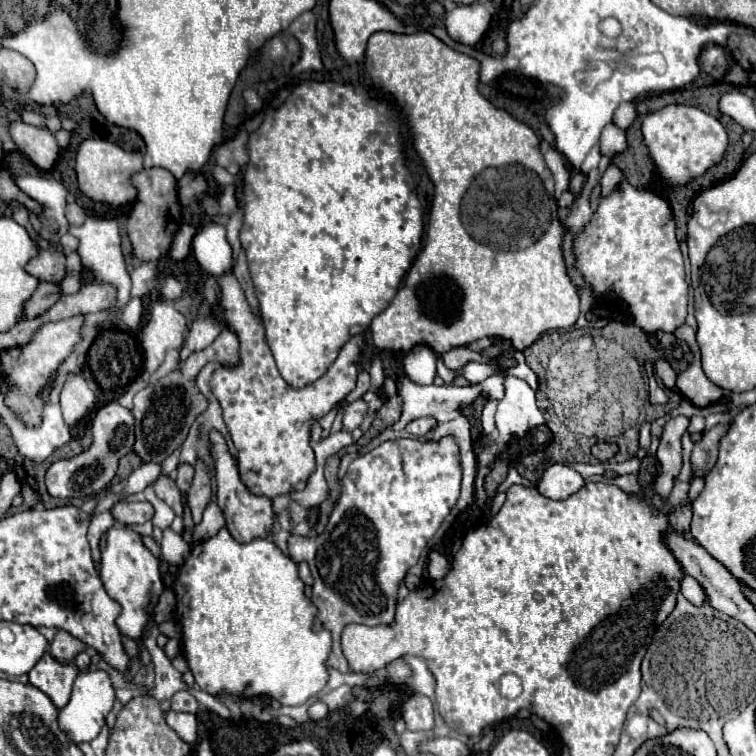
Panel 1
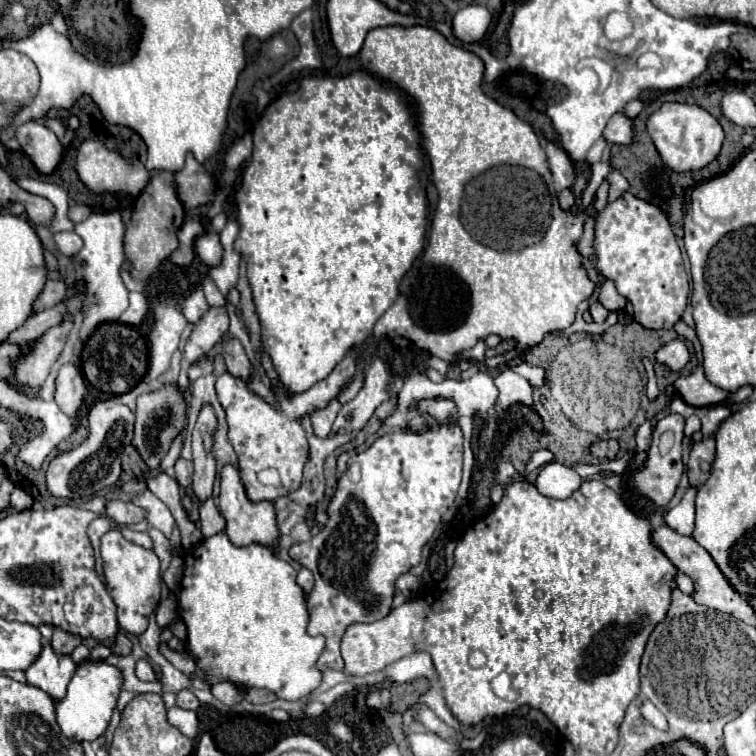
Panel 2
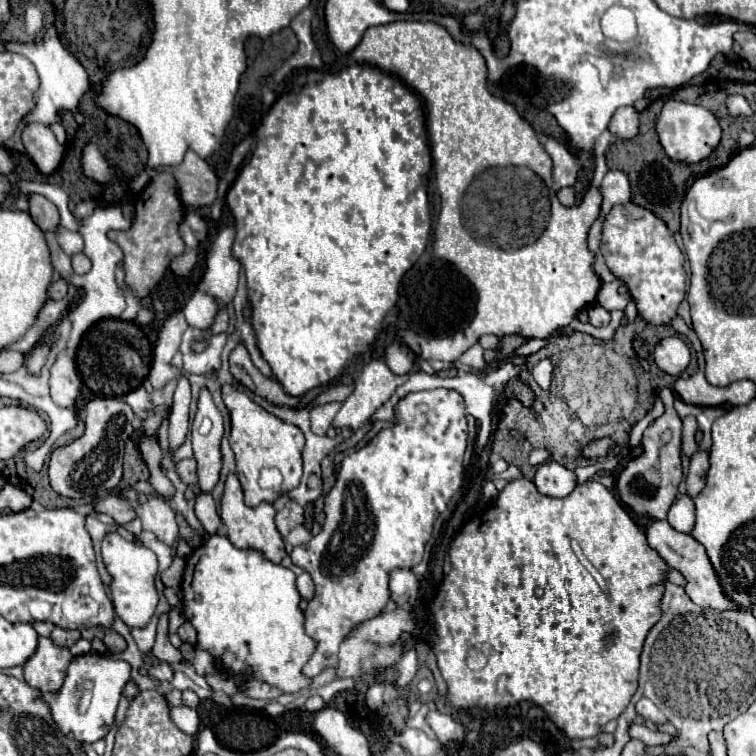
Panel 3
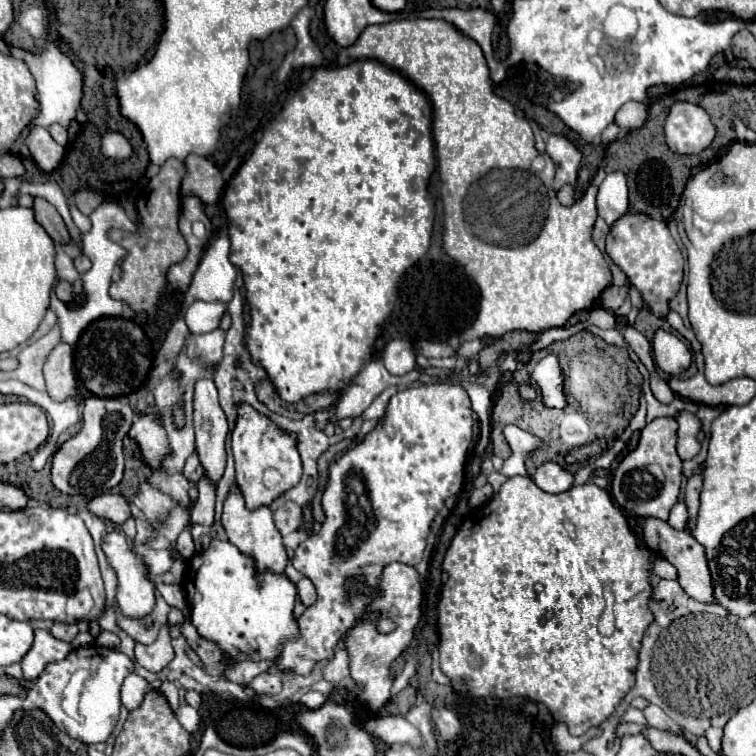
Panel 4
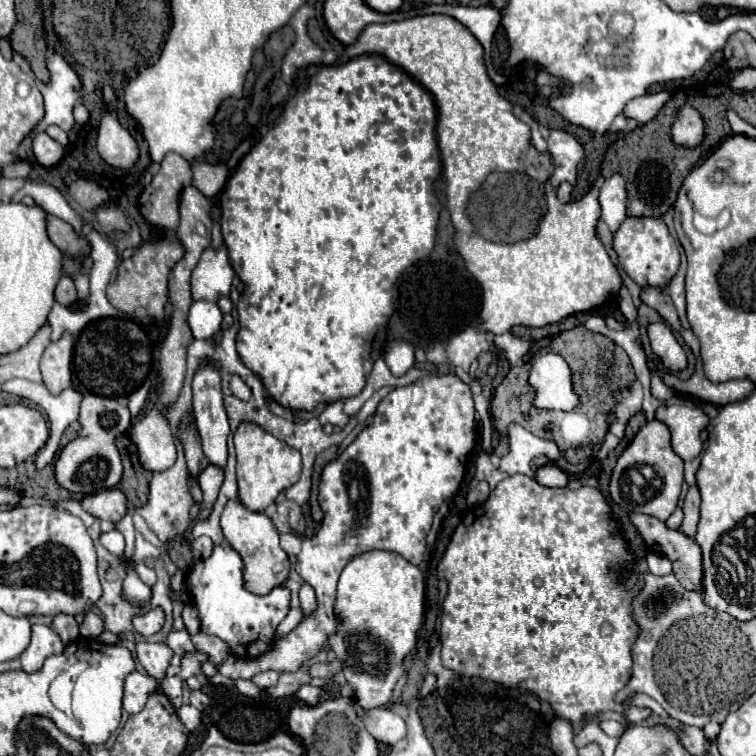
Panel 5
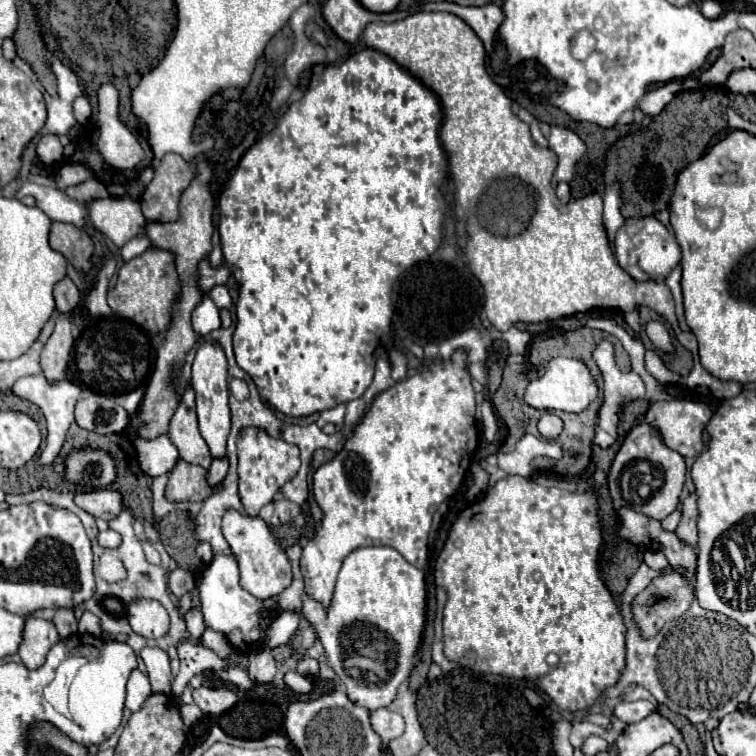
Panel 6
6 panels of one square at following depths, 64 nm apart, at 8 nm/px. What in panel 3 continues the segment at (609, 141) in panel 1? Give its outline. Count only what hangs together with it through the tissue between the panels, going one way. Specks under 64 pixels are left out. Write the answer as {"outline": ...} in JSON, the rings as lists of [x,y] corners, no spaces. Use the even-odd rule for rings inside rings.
{"outline":[[[622,106],[614,112],[608,128],[620,138],[632,138],[638,134],[638,126],[640,126],[640,112],[634,106]]]}

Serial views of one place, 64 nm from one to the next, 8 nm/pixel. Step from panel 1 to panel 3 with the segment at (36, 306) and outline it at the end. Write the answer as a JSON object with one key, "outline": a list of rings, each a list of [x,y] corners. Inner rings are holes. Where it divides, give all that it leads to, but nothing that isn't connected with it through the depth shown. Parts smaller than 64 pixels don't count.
{"outline":[[[56,280],[50,284],[50,290],[48,290],[50,300],[62,300],[62,298],[66,298],[66,294],[68,294],[66,280]]]}

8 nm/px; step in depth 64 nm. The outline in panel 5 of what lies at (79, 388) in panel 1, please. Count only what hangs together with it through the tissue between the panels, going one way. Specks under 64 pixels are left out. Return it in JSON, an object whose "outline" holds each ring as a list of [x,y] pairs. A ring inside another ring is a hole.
{"outline":[[[64,332],[60,340],[50,342],[40,360],[44,384],[50,392],[58,394],[70,386],[70,362],[73,359],[75,339],[70,332]]]}

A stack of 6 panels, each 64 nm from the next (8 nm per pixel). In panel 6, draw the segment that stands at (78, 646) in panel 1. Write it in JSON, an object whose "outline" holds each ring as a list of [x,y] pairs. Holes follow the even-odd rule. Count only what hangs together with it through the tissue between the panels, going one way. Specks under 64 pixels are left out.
{"outline":[[[58,608],[54,618],[52,618],[54,626],[58,628],[58,634],[60,638],[68,638],[72,634],[78,632],[78,624],[76,624],[76,618],[74,618],[74,612],[70,608]]]}

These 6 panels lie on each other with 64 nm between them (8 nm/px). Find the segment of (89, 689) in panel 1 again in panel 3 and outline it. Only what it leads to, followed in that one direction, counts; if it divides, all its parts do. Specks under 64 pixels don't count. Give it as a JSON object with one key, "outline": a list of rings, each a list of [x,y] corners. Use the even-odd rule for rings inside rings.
{"outline":[[[88,652],[88,654],[80,654],[74,656],[72,662],[68,664],[66,676],[64,676],[64,684],[60,690],[56,692],[40,692],[42,700],[50,706],[52,718],[54,722],[58,722],[58,728],[64,734],[72,734],[78,742],[96,742],[106,738],[108,730],[114,724],[114,714],[120,702],[120,692],[124,688],[124,684],[130,680],[130,664],[124,660],[118,660],[114,656],[106,656],[106,654],[96,654],[96,652]],[[80,678],[88,678],[92,682],[92,692],[90,692],[90,700],[86,702],[86,712],[78,714],[78,706],[74,702],[74,698],[70,696],[76,682]]]}

